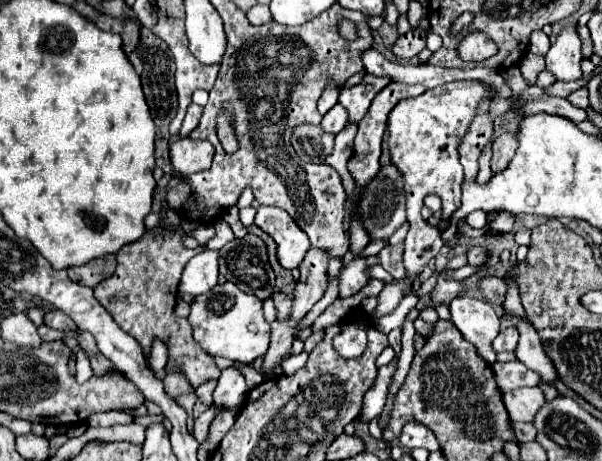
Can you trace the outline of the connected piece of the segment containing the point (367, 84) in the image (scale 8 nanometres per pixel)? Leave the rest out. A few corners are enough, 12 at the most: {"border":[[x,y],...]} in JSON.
{"border":[[366,74],[344,88],[338,102],[350,120],[360,122],[390,80]]}

